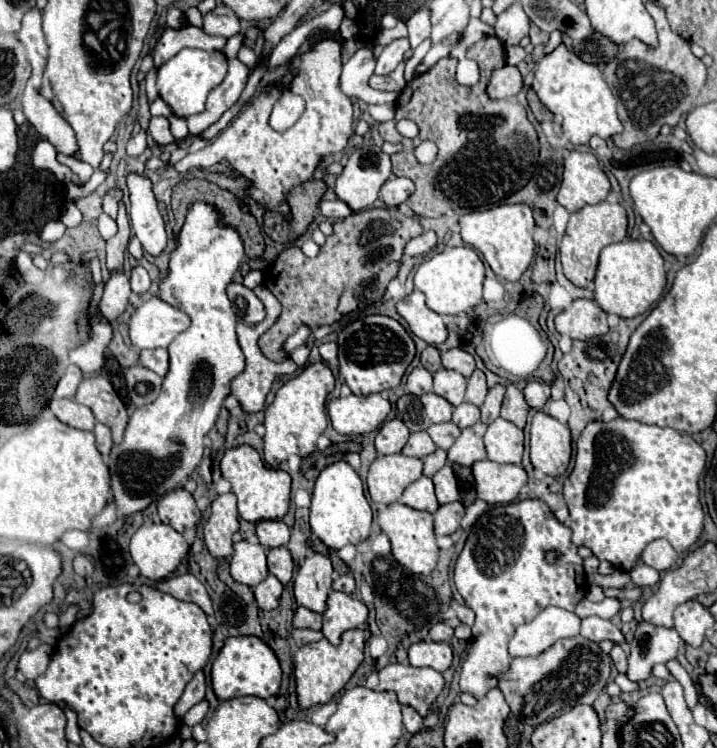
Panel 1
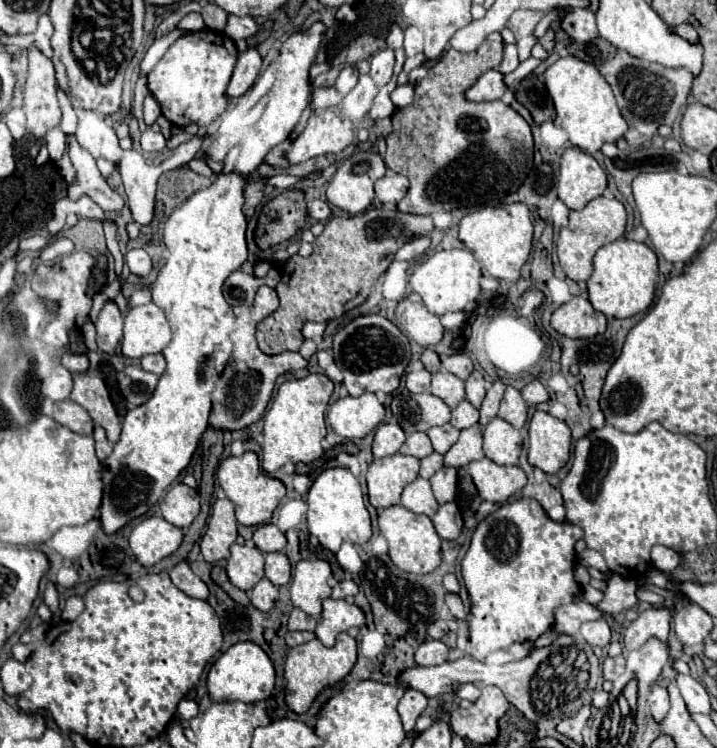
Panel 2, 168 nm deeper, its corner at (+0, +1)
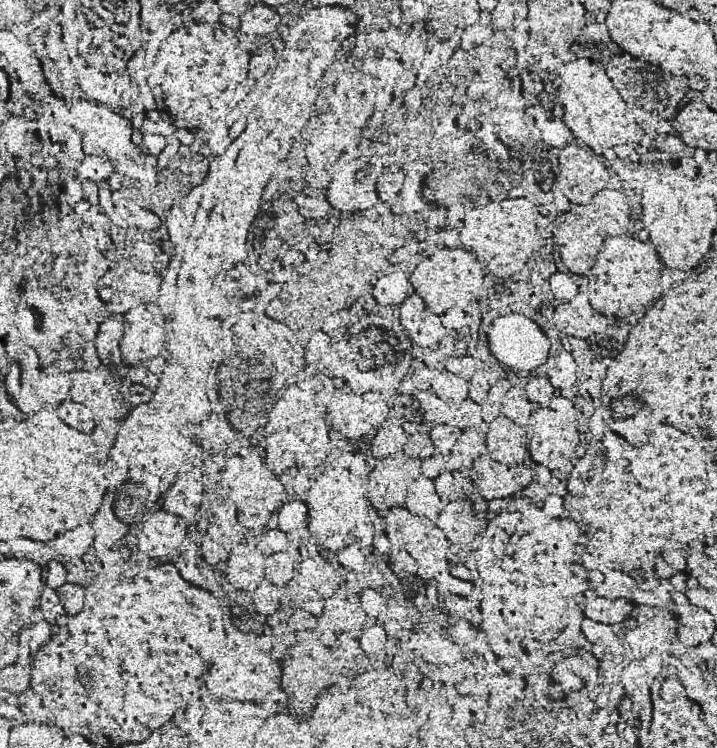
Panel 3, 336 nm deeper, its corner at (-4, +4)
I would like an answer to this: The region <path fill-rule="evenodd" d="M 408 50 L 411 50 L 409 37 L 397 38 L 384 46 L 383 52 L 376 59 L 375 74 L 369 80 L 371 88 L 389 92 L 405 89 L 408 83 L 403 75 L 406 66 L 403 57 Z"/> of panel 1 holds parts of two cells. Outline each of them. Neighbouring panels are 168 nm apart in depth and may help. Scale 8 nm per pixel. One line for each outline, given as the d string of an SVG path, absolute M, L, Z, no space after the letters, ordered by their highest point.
M409 37L397 38L385 45L383 52L376 59L377 66L375 67L374 75L386 75L393 72L396 66L402 62L408 50L411 50Z
M402 60L396 66L393 72L386 75L373 75L370 77L369 85L373 89L379 89L381 91L389 91L389 92L401 92L405 89L405 85L407 85L407 81L405 81L404 73L406 66L406 60Z

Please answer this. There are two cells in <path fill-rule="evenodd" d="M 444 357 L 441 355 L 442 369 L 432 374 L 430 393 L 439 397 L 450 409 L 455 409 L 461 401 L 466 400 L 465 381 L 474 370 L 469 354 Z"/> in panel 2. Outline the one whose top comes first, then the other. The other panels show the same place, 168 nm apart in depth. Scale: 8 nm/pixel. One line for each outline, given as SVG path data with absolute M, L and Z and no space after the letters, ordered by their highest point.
M458 352L459 355L451 355L451 357L444 357L441 355L441 366L444 371L449 371L465 382L468 376L471 376L471 372L474 370L472 360L469 358L469 354Z
M443 368L432 374L430 393L439 397L450 409L455 409L461 401L466 400L465 383L453 373Z

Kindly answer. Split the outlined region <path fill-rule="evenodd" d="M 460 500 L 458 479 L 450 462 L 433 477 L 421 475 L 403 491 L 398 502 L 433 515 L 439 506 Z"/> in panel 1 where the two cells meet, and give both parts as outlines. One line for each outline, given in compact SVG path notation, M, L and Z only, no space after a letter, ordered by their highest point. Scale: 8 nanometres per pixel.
M450 462L445 464L441 470L433 475L435 494L439 505L449 504L460 500L460 490L458 490L458 479L454 474L454 469Z
M421 475L418 480L411 482L403 491L398 502L433 515L440 505L437 501L432 477Z

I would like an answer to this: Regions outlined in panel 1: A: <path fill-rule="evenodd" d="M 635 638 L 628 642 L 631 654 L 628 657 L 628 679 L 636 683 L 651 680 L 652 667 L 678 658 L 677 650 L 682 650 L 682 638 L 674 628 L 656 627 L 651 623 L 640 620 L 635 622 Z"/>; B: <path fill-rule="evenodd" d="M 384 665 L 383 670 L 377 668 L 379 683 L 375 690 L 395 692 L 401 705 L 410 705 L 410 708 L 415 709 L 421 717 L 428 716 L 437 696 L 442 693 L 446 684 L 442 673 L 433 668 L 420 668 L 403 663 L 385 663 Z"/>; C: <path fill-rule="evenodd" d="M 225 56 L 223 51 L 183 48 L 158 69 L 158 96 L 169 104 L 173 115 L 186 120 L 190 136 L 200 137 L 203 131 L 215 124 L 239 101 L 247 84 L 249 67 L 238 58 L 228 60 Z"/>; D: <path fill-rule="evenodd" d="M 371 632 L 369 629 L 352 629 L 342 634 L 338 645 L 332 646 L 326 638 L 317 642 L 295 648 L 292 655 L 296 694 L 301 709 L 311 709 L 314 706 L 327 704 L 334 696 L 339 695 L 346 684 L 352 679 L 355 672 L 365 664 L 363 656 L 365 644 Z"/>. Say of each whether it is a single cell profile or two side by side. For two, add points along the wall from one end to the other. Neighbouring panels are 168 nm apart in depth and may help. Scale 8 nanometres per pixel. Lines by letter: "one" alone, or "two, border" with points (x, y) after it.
A: one
B: one
C: two, border (228, 60), (224, 78), (206, 96), (203, 109), (184, 118)
D: one

